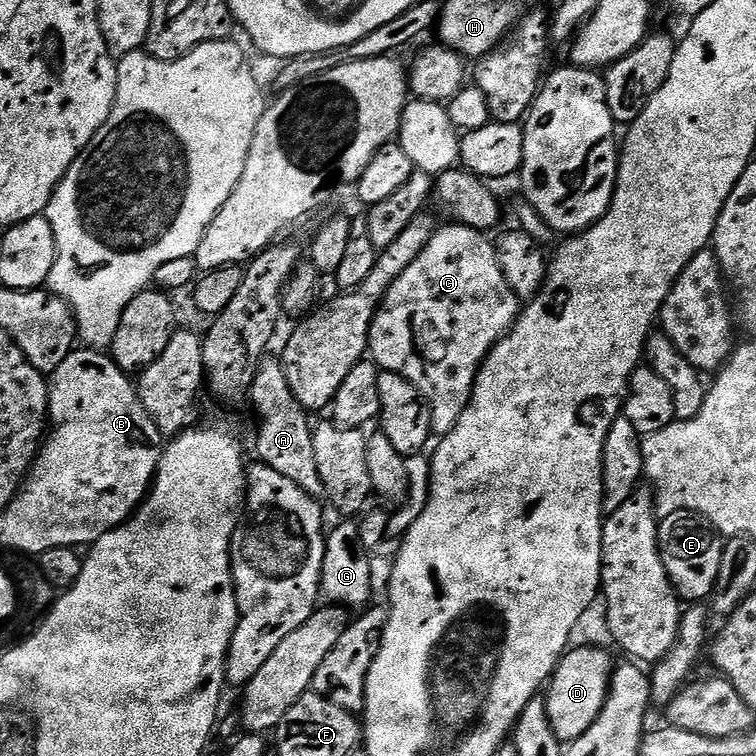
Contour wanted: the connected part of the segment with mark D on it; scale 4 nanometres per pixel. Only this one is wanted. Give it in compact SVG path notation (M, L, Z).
M569 647L564 657L552 671L552 678L546 685L546 703L550 714L550 726L562 742L582 738L590 726L602 714L602 706L608 697L608 687L612 681L614 659L600 648Z

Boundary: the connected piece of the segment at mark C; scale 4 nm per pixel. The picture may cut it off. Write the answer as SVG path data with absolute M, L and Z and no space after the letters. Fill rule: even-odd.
M448 222L445 228L444 225L437 227L422 254L418 254L388 287L370 326L368 352L371 359L383 371L406 378L406 382L420 391L432 411L432 431L437 437L450 434L450 430L458 426L458 418L462 418L462 410L466 410L482 362L520 315L522 301L510 290L506 274L502 274L502 266L498 266L495 243L488 239L485 233L467 228L465 224Z

